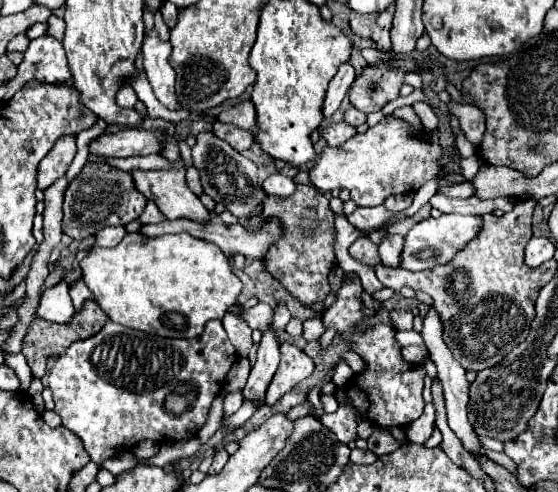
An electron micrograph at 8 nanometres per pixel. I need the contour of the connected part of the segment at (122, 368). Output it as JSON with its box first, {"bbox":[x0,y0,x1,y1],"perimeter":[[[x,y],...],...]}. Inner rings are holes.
{"bbox":[49,319,235,465],"perimeter":[[[219,319],[209,321],[203,335],[195,339],[157,337],[107,321],[97,335],[71,343],[67,353],[57,357],[57,361],[53,363],[49,371],[49,389],[53,393],[55,413],[61,417],[61,423],[67,429],[81,437],[91,461],[95,461],[97,465],[105,463],[107,457],[117,455],[117,449],[131,449],[143,439],[153,439],[157,443],[165,439],[187,439],[203,427],[209,407],[215,395],[221,393],[225,377],[235,361],[233,353],[233,345]],[[183,383],[187,383],[185,409],[169,409],[169,395],[175,393],[177,387]]]}

